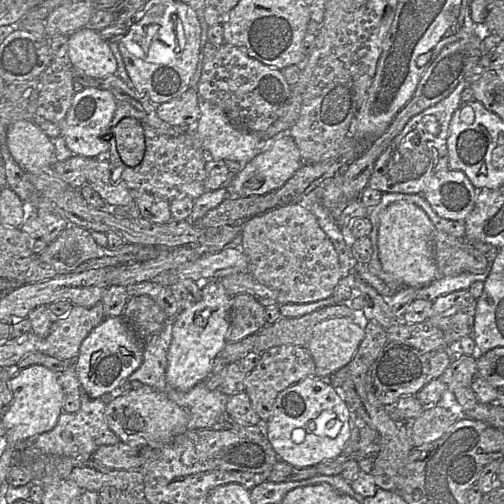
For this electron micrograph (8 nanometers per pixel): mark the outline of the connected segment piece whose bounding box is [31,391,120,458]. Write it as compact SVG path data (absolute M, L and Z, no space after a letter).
M82 391L80 409L75 413L63 411L53 429L39 434L31 441L33 447L42 454L90 458L100 446L116 444L120 439L107 424L106 406L101 398L91 398Z

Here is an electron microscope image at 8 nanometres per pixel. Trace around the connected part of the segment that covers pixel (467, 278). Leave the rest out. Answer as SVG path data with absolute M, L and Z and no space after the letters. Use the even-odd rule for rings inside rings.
M485 270L481 274L463 272L455 276L438 277L429 285L417 290L417 299L434 301L438 297L455 291L468 290L476 281L485 282L491 270Z

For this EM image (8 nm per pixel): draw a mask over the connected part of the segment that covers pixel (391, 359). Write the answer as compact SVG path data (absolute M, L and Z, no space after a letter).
M390 341L371 367L374 394L383 405L396 403L403 396L416 395L431 380L441 377L452 360L452 353L448 349L423 352L409 345Z

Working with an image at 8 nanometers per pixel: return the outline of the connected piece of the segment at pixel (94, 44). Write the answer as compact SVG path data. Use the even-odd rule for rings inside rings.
M88 26L68 36L67 55L74 68L90 77L106 78L116 73L117 61L109 44Z

